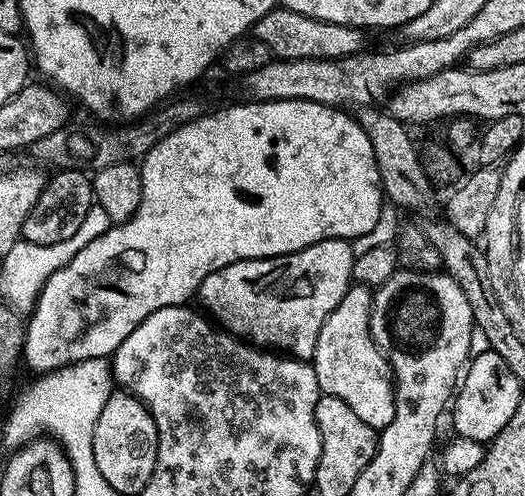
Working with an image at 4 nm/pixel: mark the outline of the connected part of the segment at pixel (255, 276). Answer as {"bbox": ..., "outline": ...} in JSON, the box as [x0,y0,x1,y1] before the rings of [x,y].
{"bbox":[196,238,355,360],"outline":[[[329,238],[275,258],[240,260],[212,272],[212,276],[204,276],[196,298],[202,301],[201,309],[234,337],[249,339],[259,348],[285,352],[292,358],[310,360],[316,352],[316,340],[320,336],[320,328],[324,328],[324,320],[328,320],[332,308],[336,308],[336,304],[340,304],[343,296],[350,291],[355,257],[353,245],[347,239]]]}

